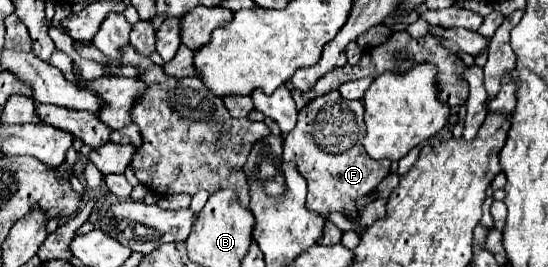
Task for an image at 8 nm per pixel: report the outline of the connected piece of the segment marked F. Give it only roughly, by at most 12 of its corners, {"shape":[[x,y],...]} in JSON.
{"shape":[[339,90],[299,110],[283,162],[307,208],[357,216],[389,174],[363,150],[363,102]]}

